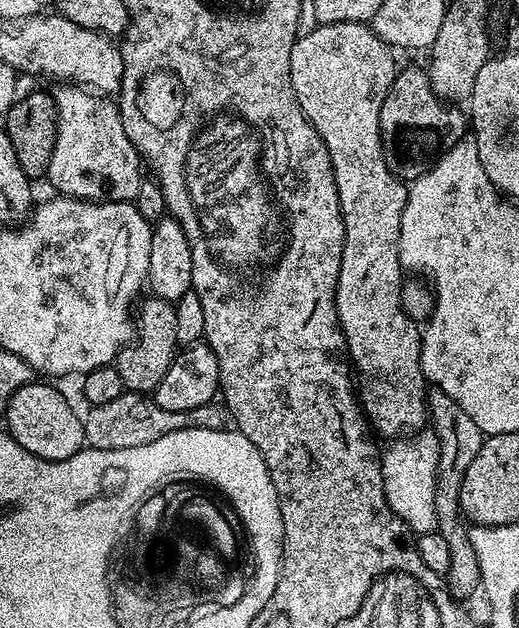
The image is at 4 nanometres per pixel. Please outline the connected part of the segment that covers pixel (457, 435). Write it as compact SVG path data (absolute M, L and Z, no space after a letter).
M435 387L429 388L426 400L431 432L435 433L436 438L440 440L436 486L434 487L434 511L438 531L442 535L442 539L446 539L446 543L450 543L450 567L446 574L446 584L453 598L464 599L462 597L468 597L472 592L480 589L481 572L478 567L478 555L474 555L469 530L466 528L465 522L461 520L460 488L466 470L470 467L470 462L474 460L474 455L478 455L485 436L474 423L474 419L470 419L470 415L466 415L466 411L462 411L462 407L458 407L458 403L454 403L454 399L450 399L450 395L446 395L446 391Z

